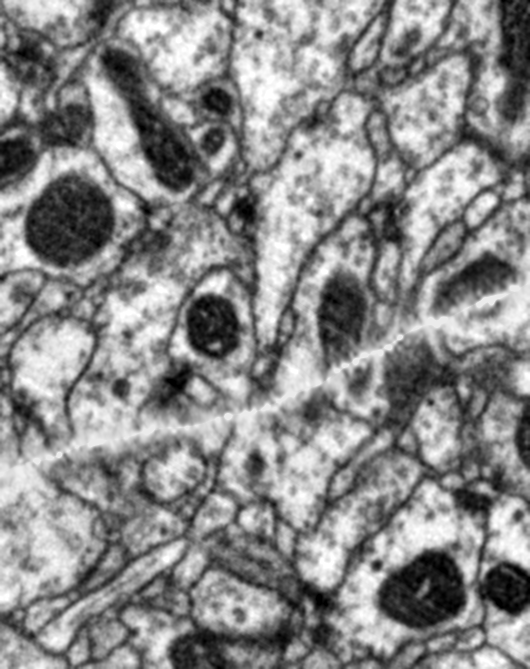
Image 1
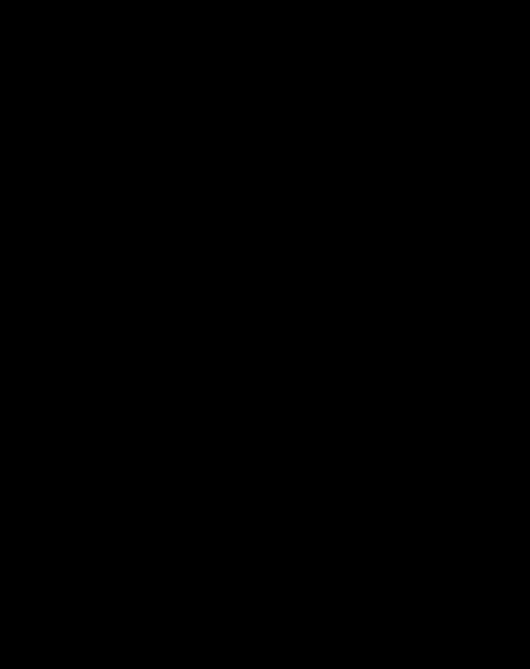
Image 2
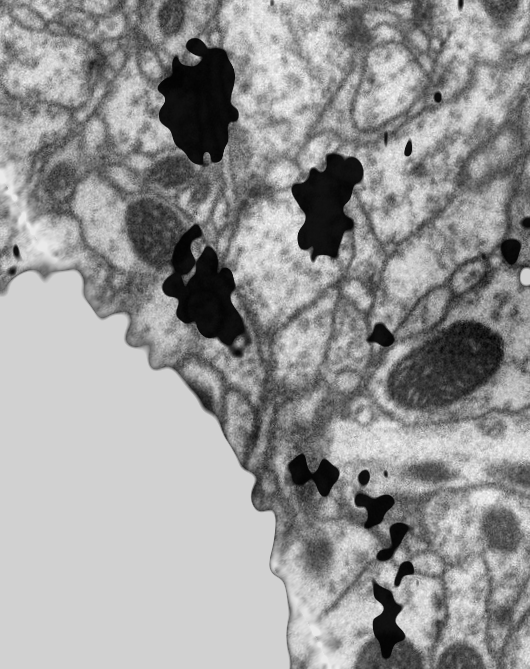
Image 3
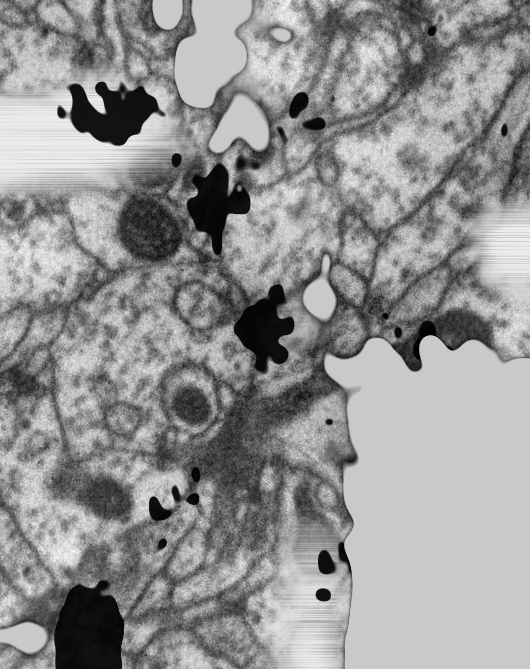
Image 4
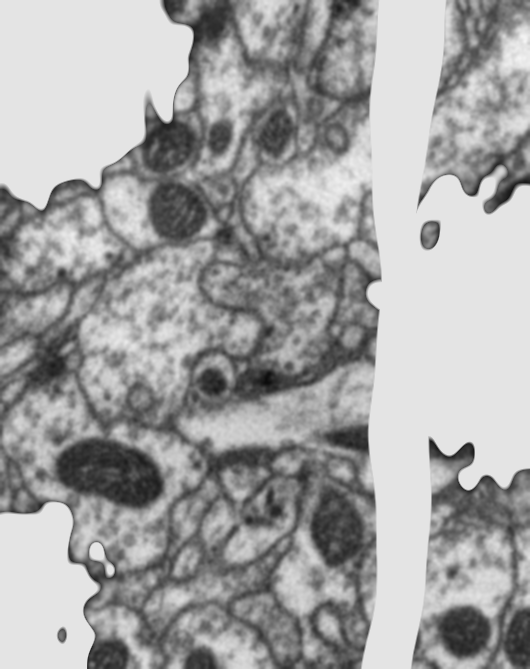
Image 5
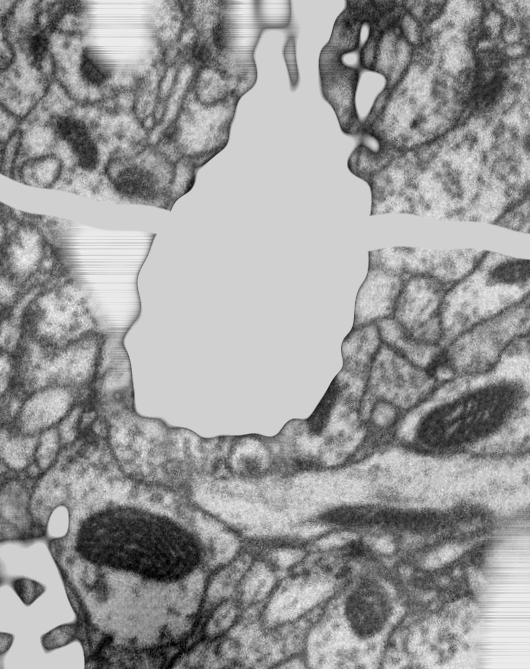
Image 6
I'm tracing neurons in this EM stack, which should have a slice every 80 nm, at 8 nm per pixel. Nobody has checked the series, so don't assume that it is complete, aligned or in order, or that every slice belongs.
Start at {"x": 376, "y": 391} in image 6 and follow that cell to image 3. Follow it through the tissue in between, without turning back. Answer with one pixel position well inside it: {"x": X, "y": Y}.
{"x": 352, "y": 350}

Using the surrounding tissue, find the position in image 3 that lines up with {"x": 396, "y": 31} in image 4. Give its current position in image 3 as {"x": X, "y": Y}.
{"x": 410, "y": 44}

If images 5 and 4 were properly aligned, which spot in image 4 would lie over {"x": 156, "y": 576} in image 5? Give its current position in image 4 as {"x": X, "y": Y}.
{"x": 129, "y": 599}

